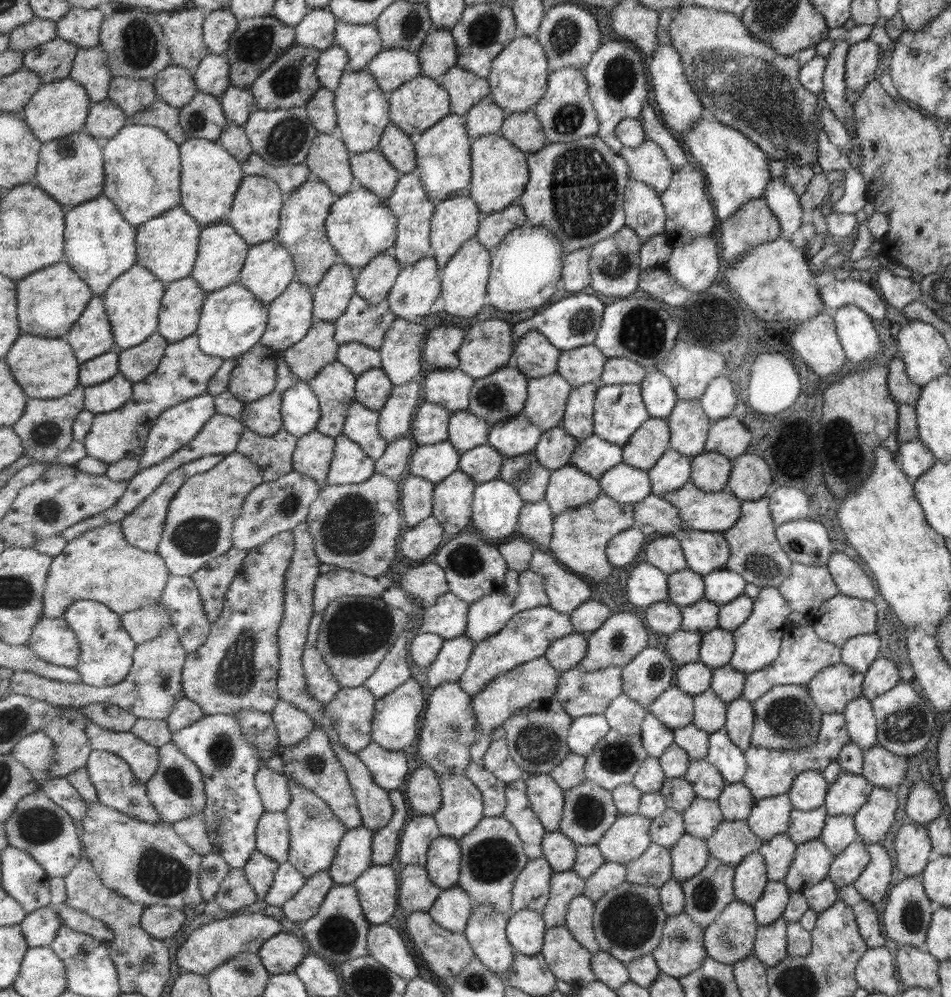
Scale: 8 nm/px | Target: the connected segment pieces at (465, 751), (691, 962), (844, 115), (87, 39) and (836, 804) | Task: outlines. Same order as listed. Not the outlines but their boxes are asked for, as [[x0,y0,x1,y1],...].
[[417,682,479,778],[654,914,706,979],[821,40,852,124],[57,7,105,48],[824,772,873,816]]

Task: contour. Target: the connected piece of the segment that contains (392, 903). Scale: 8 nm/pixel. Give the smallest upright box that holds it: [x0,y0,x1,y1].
[354,865,397,925]

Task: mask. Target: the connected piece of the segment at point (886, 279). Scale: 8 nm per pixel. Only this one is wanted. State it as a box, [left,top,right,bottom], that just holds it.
[877,268,920,309]

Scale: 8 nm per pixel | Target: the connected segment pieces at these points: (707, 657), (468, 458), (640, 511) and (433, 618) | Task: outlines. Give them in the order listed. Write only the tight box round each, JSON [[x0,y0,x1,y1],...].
[[699,627,734,668],[460,443,505,483],[634,493,683,535],[417,591,470,641]]

